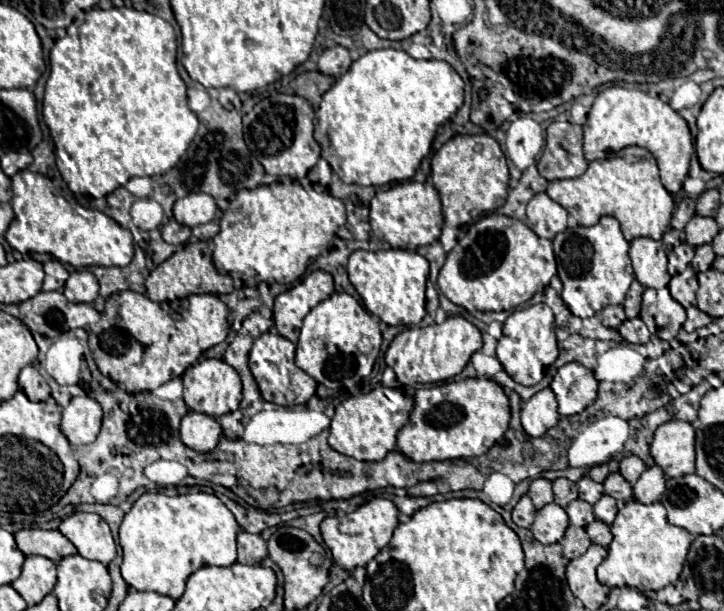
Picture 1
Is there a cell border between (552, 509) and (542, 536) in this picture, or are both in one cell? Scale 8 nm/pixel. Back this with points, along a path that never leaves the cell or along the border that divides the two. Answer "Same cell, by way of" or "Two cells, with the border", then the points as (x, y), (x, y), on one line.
Same cell, by way of (538, 535)

